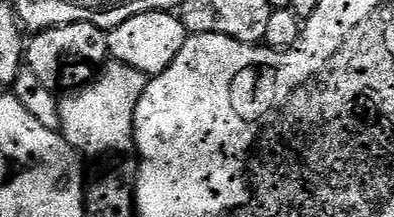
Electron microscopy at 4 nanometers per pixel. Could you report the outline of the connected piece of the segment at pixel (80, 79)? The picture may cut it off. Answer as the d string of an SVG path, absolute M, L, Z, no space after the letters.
M61 24L57 28L47 28L36 33L34 40L28 41L25 50L24 63L33 71L33 76L49 92L56 94L72 94L93 83L101 75L107 61L110 59L108 38L102 29L93 24Z

